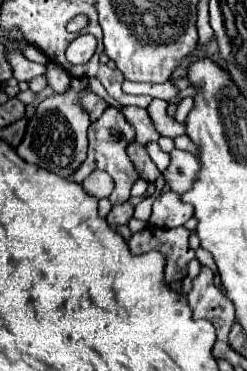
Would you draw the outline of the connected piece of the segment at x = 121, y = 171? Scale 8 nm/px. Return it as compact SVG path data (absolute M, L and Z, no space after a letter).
M107 108L103 112L103 116L89 126L89 152L87 152L87 160L79 166L79 170L71 176L71 180L77 182L77 184L81 184L93 170L105 170L113 178L113 182L115 182L115 190L109 196L111 204L127 202L131 186L139 178L133 162L127 156L127 146L133 140L135 140L135 128L125 120L123 112L117 110L117 108Z

